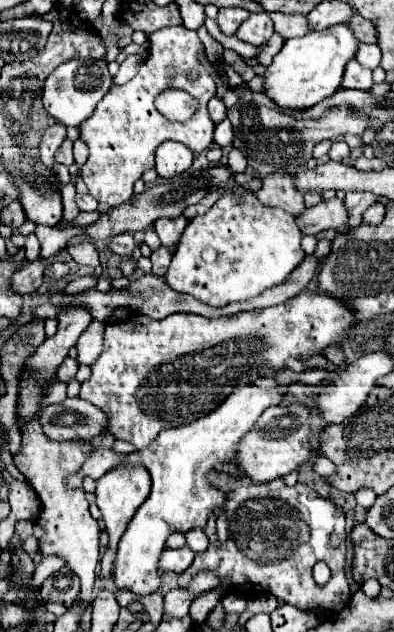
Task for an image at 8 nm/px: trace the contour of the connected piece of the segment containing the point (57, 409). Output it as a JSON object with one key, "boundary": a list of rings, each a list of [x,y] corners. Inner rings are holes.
{"boundary":[[[66,398],[60,404],[52,404],[44,408],[44,414],[40,418],[44,426],[44,434],[48,438],[66,442],[66,440],[92,440],[96,434],[102,434],[108,430],[108,416],[96,408],[94,404],[82,400],[82,398]],[[60,416],[68,416],[68,424],[58,424]]]}

